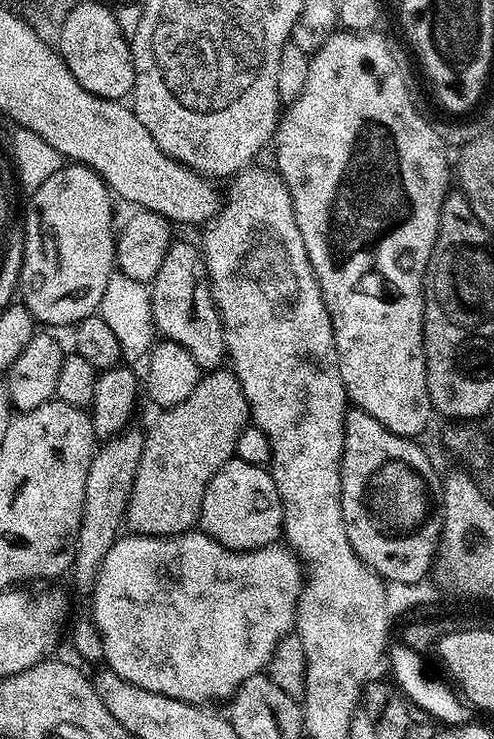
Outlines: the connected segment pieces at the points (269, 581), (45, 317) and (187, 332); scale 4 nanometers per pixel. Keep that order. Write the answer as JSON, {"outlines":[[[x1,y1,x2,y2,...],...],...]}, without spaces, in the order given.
{"outlines":[[[189,530,177,536,138,536,121,535,110,546,102,566,96,572,96,583,90,589,92,612,90,619,95,622,104,643,104,660,114,674,126,678,142,690,154,690,154,694,166,694,166,698,181,700,187,704,207,705,207,700,231,701,232,696,246,682,246,678,261,675,267,669,270,658,282,637,293,631,296,622,296,603,302,587,302,561,291,548,277,542,261,548,252,548,248,552,233,552,222,546,202,530]],[[68,162,54,174,50,174,50,178,46,178,46,182,42,182,42,186,38,186,38,190,31,193,29,200,32,201,28,204,28,213,22,216,25,226,25,252,18,281,19,299,28,307,30,314,41,325,70,324,70,326,76,326,81,320,91,317,99,309,102,294,106,290,106,282,110,282,112,273,116,268,116,232,114,231,114,224,112,228,112,203,114,203,114,197,109,192,103,178,93,168,88,168,84,164]],[[173,242,166,250,166,258,158,274,150,282,152,290,152,313,157,333,165,340,186,346,194,362,202,370,215,370,225,363,228,347,224,337,224,323,216,308,210,278,206,270,204,253,192,244]]]}

